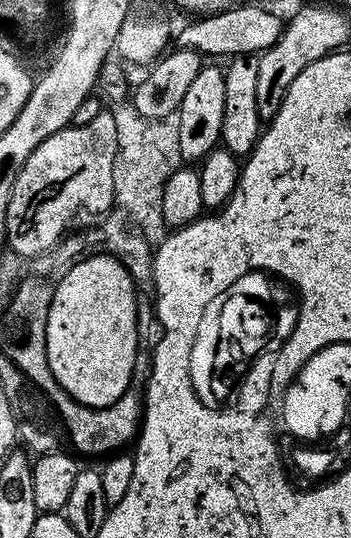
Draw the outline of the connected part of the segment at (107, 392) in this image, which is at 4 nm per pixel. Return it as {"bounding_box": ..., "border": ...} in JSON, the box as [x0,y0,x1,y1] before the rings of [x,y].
{"bounding_box":[46,255,136,407],"border":[[[92,255],[55,284],[46,353],[58,385],[87,407],[108,407],[131,385],[136,345],[136,296],[130,273],[114,256]]]}

